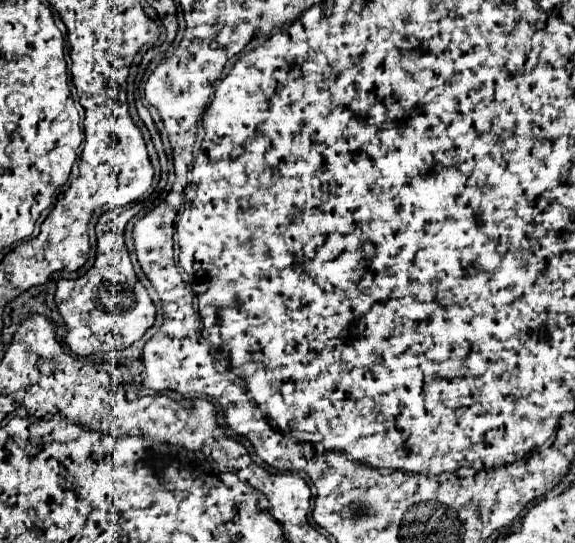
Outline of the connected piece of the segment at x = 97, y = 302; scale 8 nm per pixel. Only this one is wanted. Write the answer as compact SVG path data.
M141 202L115 216L111 216L111 212L103 214L97 222L97 242L101 242L101 250L97 250L93 268L77 280L57 282L55 302L67 324L65 342L73 354L91 356L125 350L137 342L155 322L155 306L143 284L139 284L129 250L125 246L125 226L144 205L148 203Z

